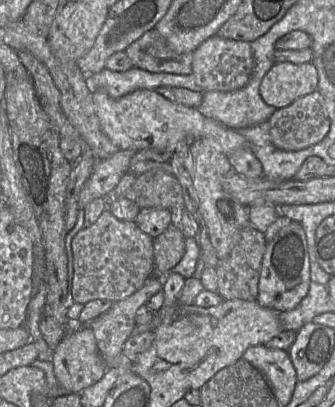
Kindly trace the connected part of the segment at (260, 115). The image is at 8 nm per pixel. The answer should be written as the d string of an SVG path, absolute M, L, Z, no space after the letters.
M250 45L255 66L248 83L241 89L229 92L223 91L207 91L203 93L203 100L196 109L204 116L213 118L225 126L233 129L241 129L251 127L266 122L275 112L274 106L268 105L259 94L260 83L265 73L274 64L273 51L259 51Z

